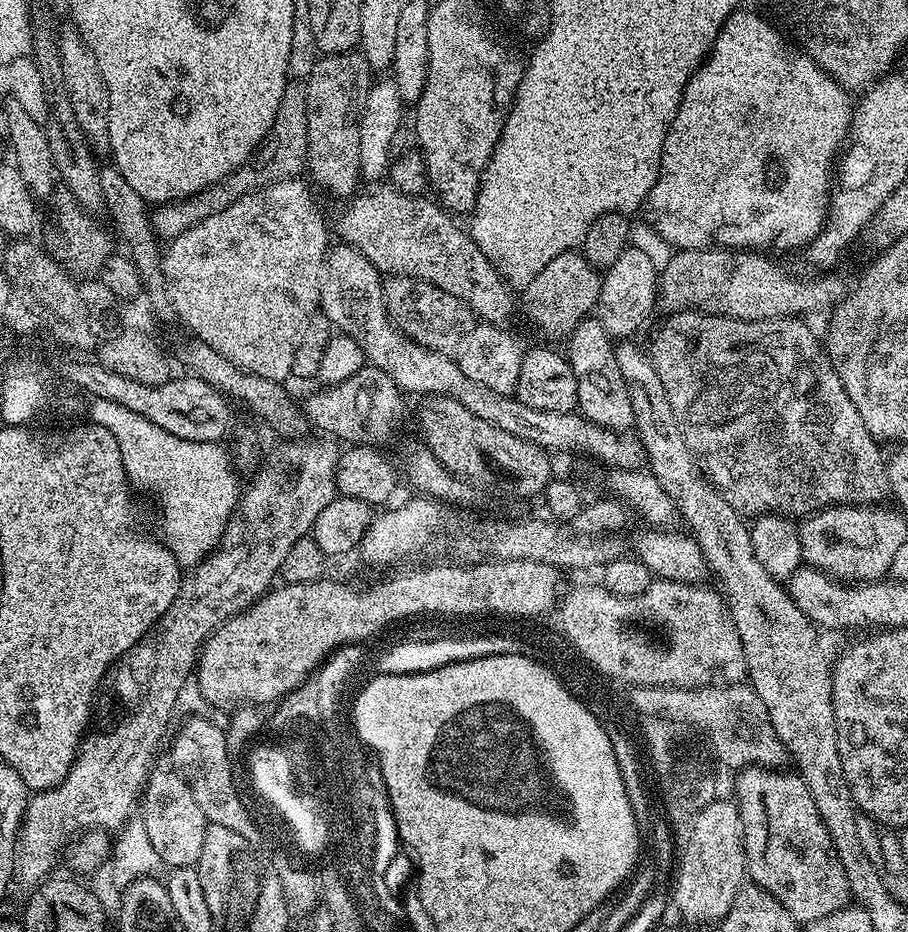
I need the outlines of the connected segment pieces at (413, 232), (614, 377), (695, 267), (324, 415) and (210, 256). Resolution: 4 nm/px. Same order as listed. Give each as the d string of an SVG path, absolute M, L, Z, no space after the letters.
M387 182L369 188L372 188L369 192L357 191L356 195L345 203L348 205L341 210L340 217L336 220L336 228L334 224L335 235L337 232L340 235L337 237L343 243L358 249L385 277L409 276L415 280L425 280L438 286L438 290L446 290L446 294L454 294L454 298L467 304L483 323L501 326L508 324L507 320L511 318L512 311L515 313L518 308L513 285L504 279L495 264L490 262L490 258L482 254L471 235L465 229L463 232L452 221L455 219L441 208L435 199L427 195L407 196Z
M589 318L578 322L572 332L566 337L568 349L566 355L570 366L574 370L574 378L578 382L578 411L590 422L594 422L599 428L610 428L613 432L623 433L634 425L634 410L630 406L630 394L626 390L626 381L622 378L622 370L618 367L616 357L616 344L608 331L600 325L599 320Z
M709 246L707 248L682 248L673 251L670 262L667 263L664 269L658 272L658 304L665 313L671 314L674 312L682 312L685 310L695 310L697 312L707 312L710 316L729 316L735 320L776 320L779 316L791 316L793 318L803 317L815 308L831 309L841 298L846 291L846 284L843 284L836 276L828 276L832 274L812 274L816 276L800 277L795 276L792 272L787 272L782 265L776 260L771 260L771 255L765 254L760 250L729 250L719 246Z
M365 363L364 368L362 370L358 370L358 374L353 374L351 378L346 378L346 382L342 382L341 384L330 384L327 386L320 386L317 387L317 392L313 394L312 397L309 398L308 401L303 401L302 407L304 413L308 416L308 423L311 425L313 429L316 428L318 431L317 433L320 434L327 434L329 437L335 438L337 441L347 442L349 445L355 446L357 444L371 444L373 446L385 446L384 444L388 444L391 442L392 439L396 436L396 431L400 428L400 423L404 420L404 400L405 397L402 395L400 387L395 384L394 381L390 378L390 374L386 374L382 370L378 370L372 364Z
M300 178L276 180L273 184L263 185L257 191L239 196L230 206L226 206L222 210L210 214L210 218L202 218L202 222L190 226L181 236L171 240L162 252L164 277L172 305L176 311L176 320L184 323L192 331L189 333L195 339L206 342L206 346L210 346L210 350L218 350L218 354L222 354L222 358L230 358L230 362L234 362L234 366L243 368L245 372L258 374L262 378L281 382L287 381L292 376L294 350L298 350L298 342L302 342L302 330L308 325L308 320L313 312L319 309L320 291L324 281L324 260L328 257L330 247L329 225L328 228L324 225L324 216L320 213L319 206L312 201L313 189L307 183L304 185L302 181L303 179Z

